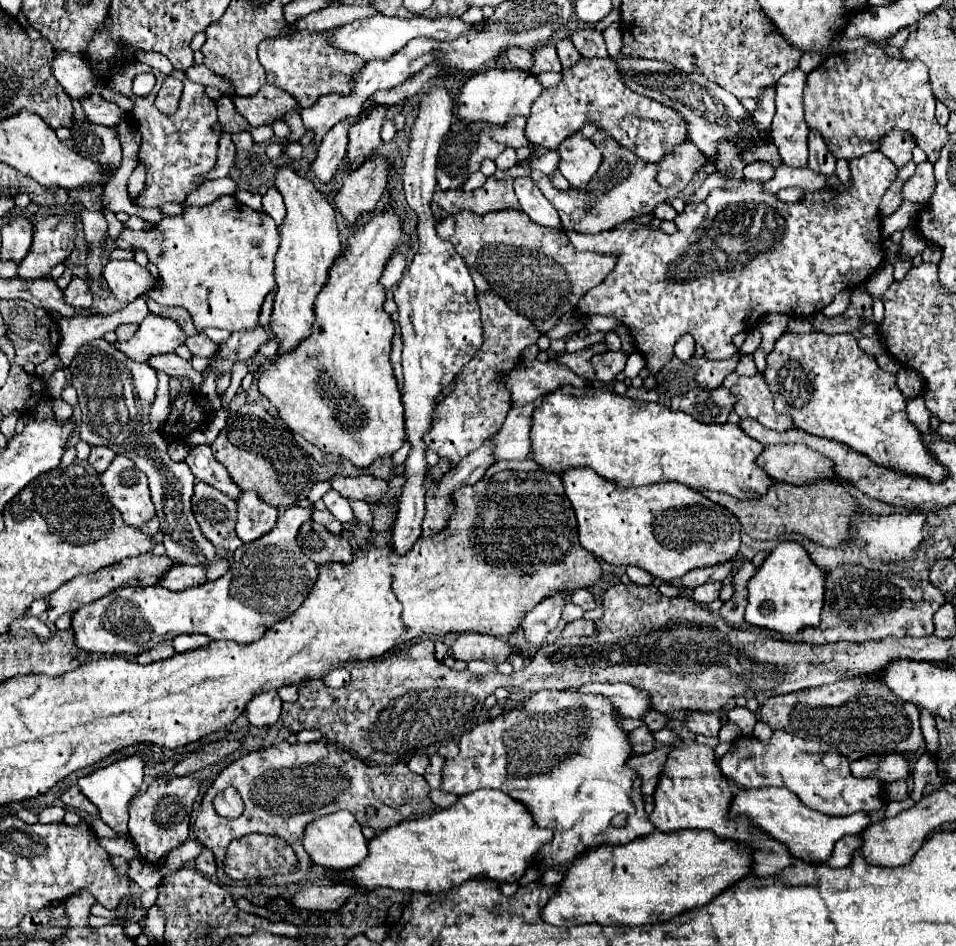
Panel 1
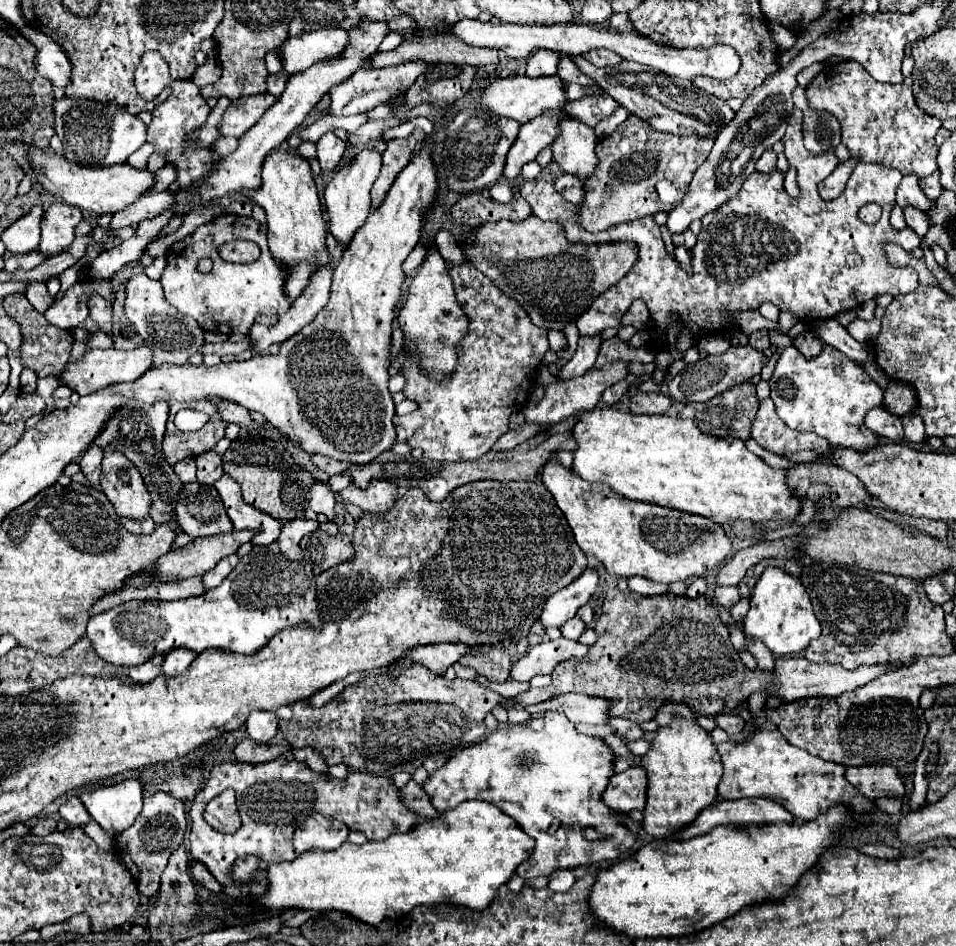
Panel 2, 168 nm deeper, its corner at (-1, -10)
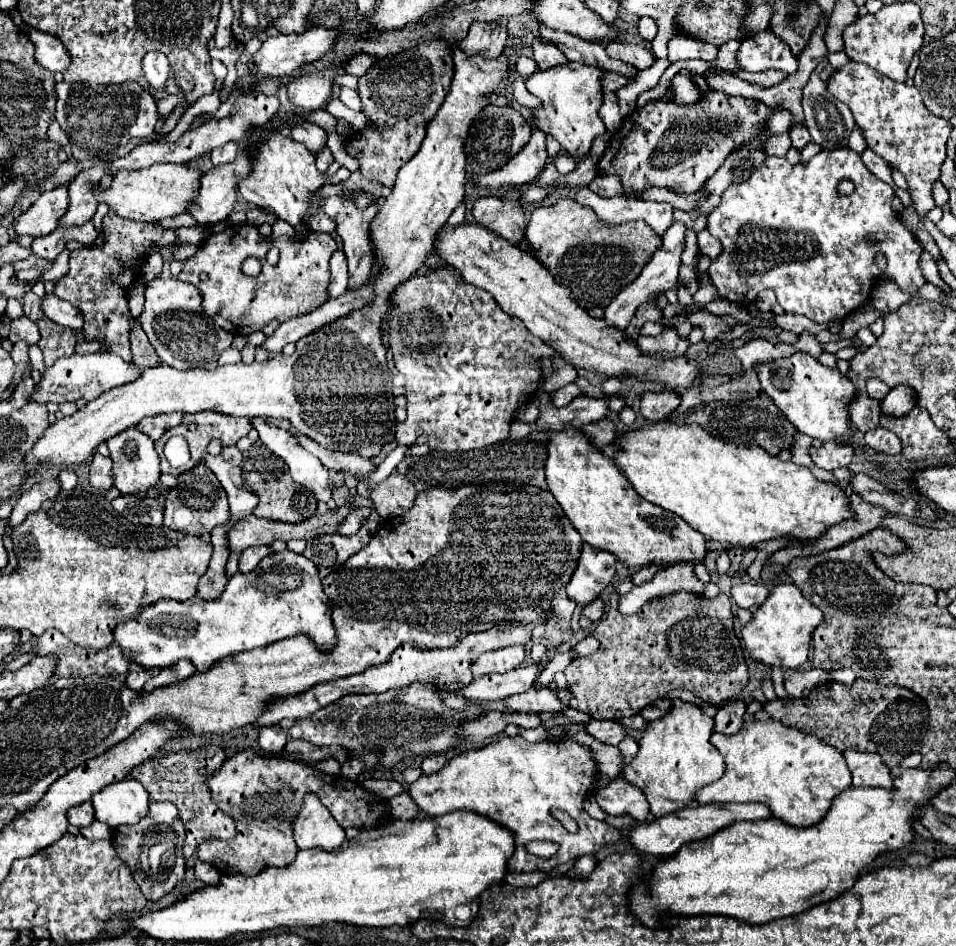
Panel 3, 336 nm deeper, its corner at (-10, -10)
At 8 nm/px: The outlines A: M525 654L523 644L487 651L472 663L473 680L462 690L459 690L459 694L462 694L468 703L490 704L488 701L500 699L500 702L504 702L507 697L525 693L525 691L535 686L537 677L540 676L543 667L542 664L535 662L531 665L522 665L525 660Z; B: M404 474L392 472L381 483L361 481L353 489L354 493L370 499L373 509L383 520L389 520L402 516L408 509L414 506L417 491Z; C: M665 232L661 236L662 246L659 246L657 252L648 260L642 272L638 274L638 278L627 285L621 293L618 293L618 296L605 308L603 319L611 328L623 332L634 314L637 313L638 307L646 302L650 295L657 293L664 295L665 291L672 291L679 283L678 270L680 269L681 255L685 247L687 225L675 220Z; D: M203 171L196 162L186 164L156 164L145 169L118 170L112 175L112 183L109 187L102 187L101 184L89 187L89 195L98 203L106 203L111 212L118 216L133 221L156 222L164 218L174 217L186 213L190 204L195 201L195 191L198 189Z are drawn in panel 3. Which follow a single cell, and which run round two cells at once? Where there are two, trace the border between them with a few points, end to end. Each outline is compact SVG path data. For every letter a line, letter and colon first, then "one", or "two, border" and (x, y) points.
A: two, border (521, 665), (506, 672), (487, 673), (473, 678)
B: one
C: one
D: one

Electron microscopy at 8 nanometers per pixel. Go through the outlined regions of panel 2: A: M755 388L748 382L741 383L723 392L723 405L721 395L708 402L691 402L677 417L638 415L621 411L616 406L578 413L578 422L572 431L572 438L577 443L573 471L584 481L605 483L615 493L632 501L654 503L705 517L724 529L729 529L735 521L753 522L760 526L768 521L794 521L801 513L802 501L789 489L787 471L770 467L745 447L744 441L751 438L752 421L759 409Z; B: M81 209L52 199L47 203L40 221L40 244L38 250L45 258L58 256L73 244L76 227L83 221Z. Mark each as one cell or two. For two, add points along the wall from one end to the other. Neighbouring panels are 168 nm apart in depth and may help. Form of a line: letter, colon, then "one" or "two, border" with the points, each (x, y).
A: two, border (678, 416), (687, 417), (706, 434), (723, 438), (736, 437), (743, 442)
B: one

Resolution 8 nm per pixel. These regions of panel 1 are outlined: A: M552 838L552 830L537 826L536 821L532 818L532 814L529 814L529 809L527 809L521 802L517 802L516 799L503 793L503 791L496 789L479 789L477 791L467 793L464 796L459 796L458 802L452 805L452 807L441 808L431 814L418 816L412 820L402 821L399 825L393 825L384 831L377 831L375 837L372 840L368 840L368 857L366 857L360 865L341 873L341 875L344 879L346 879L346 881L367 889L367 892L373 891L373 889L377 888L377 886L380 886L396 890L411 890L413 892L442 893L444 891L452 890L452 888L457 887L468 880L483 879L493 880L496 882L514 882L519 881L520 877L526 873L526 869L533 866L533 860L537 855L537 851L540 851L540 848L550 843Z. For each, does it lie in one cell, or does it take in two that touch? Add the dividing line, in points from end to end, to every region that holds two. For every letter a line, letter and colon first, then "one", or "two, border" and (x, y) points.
A: one

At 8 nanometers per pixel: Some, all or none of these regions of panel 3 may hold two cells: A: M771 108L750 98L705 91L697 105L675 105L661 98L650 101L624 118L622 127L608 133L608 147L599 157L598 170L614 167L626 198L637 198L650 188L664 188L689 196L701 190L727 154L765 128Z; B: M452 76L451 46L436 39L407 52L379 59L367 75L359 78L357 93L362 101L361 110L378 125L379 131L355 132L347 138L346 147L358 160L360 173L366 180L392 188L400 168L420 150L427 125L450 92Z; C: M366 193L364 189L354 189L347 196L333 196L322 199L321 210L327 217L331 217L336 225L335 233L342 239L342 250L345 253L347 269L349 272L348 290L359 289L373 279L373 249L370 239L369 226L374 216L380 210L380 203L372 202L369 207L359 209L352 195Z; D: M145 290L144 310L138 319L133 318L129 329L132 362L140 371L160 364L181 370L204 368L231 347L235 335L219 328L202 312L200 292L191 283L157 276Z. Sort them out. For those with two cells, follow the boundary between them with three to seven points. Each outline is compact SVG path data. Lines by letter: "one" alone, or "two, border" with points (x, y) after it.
A: one
B: one
C: one
D: two, border (138, 319), (139, 325), (155, 350), (160, 363)

